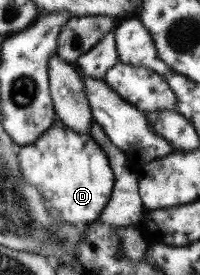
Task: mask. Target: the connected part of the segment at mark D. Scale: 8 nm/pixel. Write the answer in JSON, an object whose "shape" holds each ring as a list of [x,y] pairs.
{"shape":[[[56,118],[52,126],[40,135],[33,144],[22,146],[17,154],[17,160],[22,179],[38,188],[38,193],[51,215],[55,216],[55,220],[60,219],[72,224],[72,226],[90,224],[99,218],[102,210],[110,201],[114,188],[114,176],[106,153],[91,138],[91,135],[80,135],[69,130],[60,118]]]}

